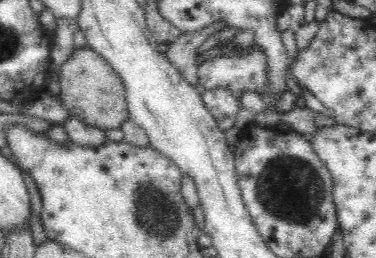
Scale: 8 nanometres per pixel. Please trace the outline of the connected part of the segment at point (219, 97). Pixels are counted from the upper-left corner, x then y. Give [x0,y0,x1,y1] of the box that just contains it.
[202,88,241,131]

